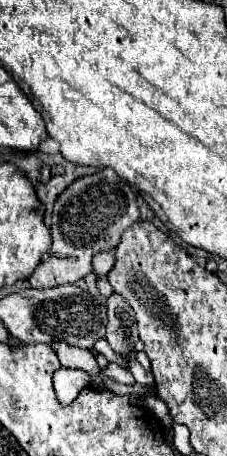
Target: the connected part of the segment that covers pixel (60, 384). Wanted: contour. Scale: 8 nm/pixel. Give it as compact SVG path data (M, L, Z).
M59 368L53 376L55 382L55 392L59 396L61 404L71 404L77 394L89 386L91 376L87 376L87 372L83 370L73 370L73 368Z

